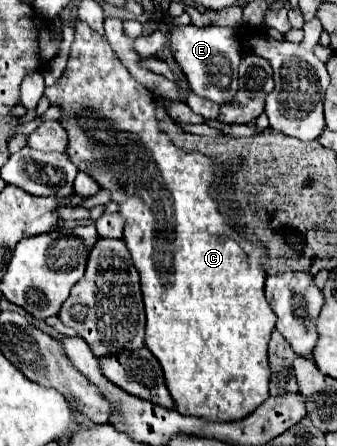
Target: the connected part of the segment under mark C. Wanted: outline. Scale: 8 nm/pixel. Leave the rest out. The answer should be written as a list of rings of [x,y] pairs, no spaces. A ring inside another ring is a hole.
[[[76,22],[76,40],[62,78],[46,88],[50,104],[62,108],[62,126],[70,136],[68,156],[78,170],[90,174],[100,188],[112,192],[126,218],[124,242],[140,272],[146,306],[146,346],[158,358],[176,410],[212,422],[236,422],[268,400],[268,340],[276,314],[264,298],[264,248],[234,232],[214,210],[208,194],[214,162],[198,152],[176,148],[158,128],[154,96],[138,84],[118,60],[110,44],[86,22]]]

